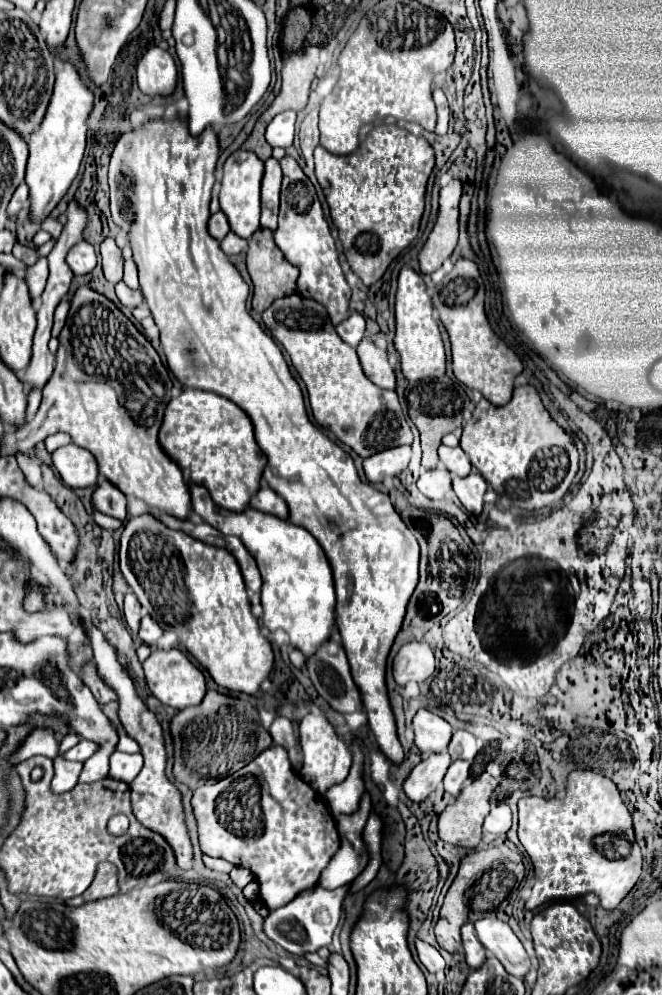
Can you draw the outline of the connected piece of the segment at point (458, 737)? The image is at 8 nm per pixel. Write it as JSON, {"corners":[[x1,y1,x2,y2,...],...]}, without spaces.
{"corners":[[454,731,452,733,452,741,448,745,448,751,450,751,450,757,452,759,468,759,472,761,478,753,478,747,476,747,476,737,468,731]]}

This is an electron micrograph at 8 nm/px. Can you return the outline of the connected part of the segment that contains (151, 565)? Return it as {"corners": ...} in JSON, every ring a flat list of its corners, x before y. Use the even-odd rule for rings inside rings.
{"corners":[[144,513,132,517,124,527,120,541,120,571,124,577,132,577,128,583,150,617,164,631,174,631,178,635,186,651,194,655,196,661,212,675,218,687,246,695,258,695,262,681,266,681,274,669,274,653,268,639,260,633,258,619,254,619,250,611,244,579,232,553,226,549,214,549,202,541,194,541,186,533,172,531,150,513],[178,595,188,595,188,609,176,609,186,607,186,601,182,601]]}

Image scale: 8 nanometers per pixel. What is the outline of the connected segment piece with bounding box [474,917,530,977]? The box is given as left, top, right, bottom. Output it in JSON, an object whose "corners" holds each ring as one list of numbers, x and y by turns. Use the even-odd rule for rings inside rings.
{"corners":[[486,917,476,921,474,925,476,925,476,935,480,943,488,951,492,951,492,955,504,965,504,969,510,975,524,977,528,973,530,969,528,953,508,923,496,917]]}

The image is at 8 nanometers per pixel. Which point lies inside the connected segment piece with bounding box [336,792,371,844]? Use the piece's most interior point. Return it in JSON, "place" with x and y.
{"place":[349,827]}

